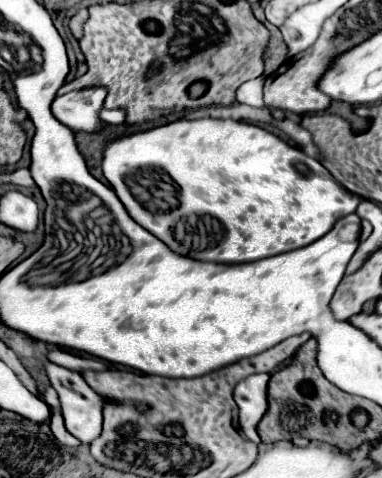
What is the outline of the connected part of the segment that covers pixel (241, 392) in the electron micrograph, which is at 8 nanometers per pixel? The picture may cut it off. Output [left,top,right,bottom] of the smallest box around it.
[234,374,270,444]

